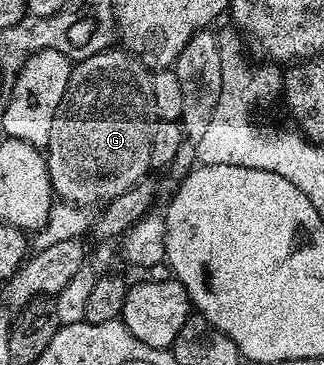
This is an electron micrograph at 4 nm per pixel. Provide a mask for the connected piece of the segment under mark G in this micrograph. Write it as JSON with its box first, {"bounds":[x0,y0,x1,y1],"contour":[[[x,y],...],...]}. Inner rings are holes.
{"bounds":[44,49,156,209],"contour":[[[120,49],[114,50],[87,54],[83,63],[73,64],[64,97],[54,108],[52,133],[44,148],[55,196],[63,204],[73,204],[81,209],[91,209],[97,203],[110,203],[122,193],[128,193],[152,171],[150,158],[156,116],[147,80],[142,80],[148,71],[132,55]]]}

